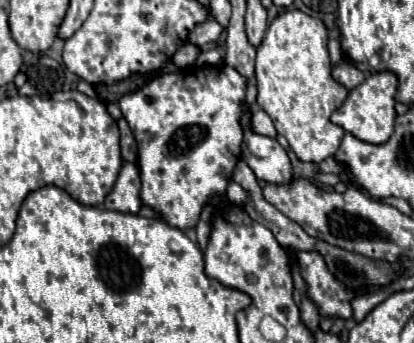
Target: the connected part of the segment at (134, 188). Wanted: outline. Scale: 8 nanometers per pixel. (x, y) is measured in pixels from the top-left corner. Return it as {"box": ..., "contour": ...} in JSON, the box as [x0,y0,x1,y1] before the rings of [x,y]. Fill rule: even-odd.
{"box":[104,162,140,214],"contour":[[[124,162],[120,168],[120,176],[112,188],[112,192],[106,196],[104,206],[108,210],[118,212],[132,212],[136,214],[140,210],[140,174],[138,166],[132,162]]]}

